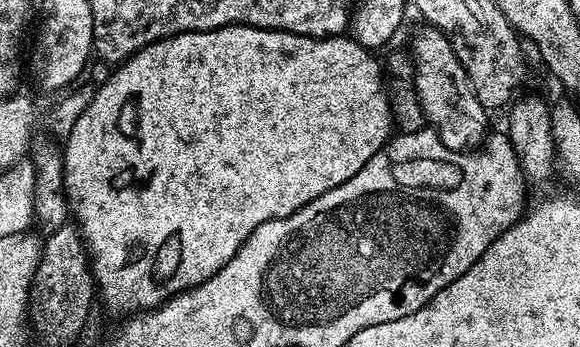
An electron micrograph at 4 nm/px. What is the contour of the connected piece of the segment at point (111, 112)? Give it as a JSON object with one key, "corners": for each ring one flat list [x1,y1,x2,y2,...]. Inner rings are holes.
{"corners":[[237,25,235,27,219,27,213,31,187,31,177,35,168,35,165,39,159,39,156,43,146,45,119,64,113,70,116,72,93,93,92,100,89,98,85,102,82,117,78,117,78,121,74,121,67,128,68,140,64,143,64,153,62,153,64,165,63,193,68,200,68,210,71,218,74,220,81,237,84,238,84,246,88,248,92,265,92,277,98,292,99,302,104,302,112,311,128,311,124,313,139,313,141,311,151,311,153,307,160,307,168,299,173,299,175,295,180,295,192,287,202,285,210,277,214,277,214,273,218,273,218,269,222,269,222,265,226,265,226,261,230,261,230,257,234,257,234,253,238,253,238,249,244,244,246,237,250,237,250,233,254,233,254,229,258,229,258,225,262,225,271,219,290,217,310,201,322,197,322,193,330,193,330,189,350,181,350,177,354,177,354,173,358,173,358,169,362,169,362,165,366,165,366,161,370,161,370,157,374,157,374,153,381,151,394,134,392,110,388,104,386,72,381,60,379,58,376,60,372,55,375,54,369,48,362,46,360,43,355,43,350,37,315,39,305,35,295,35,289,31,268,31,265,27,241,27]]}

